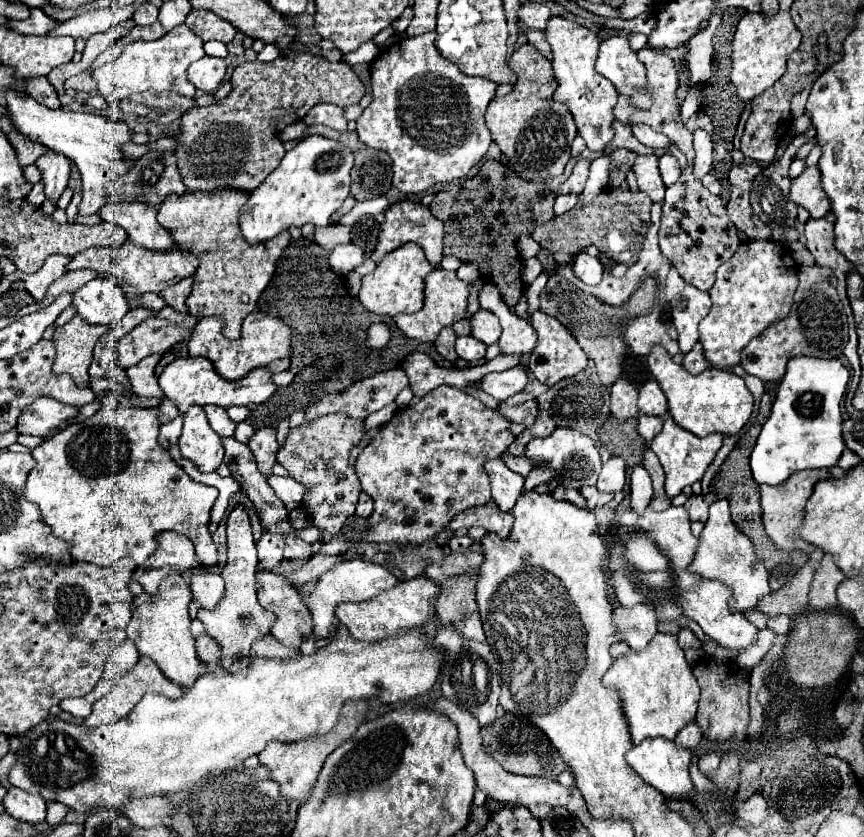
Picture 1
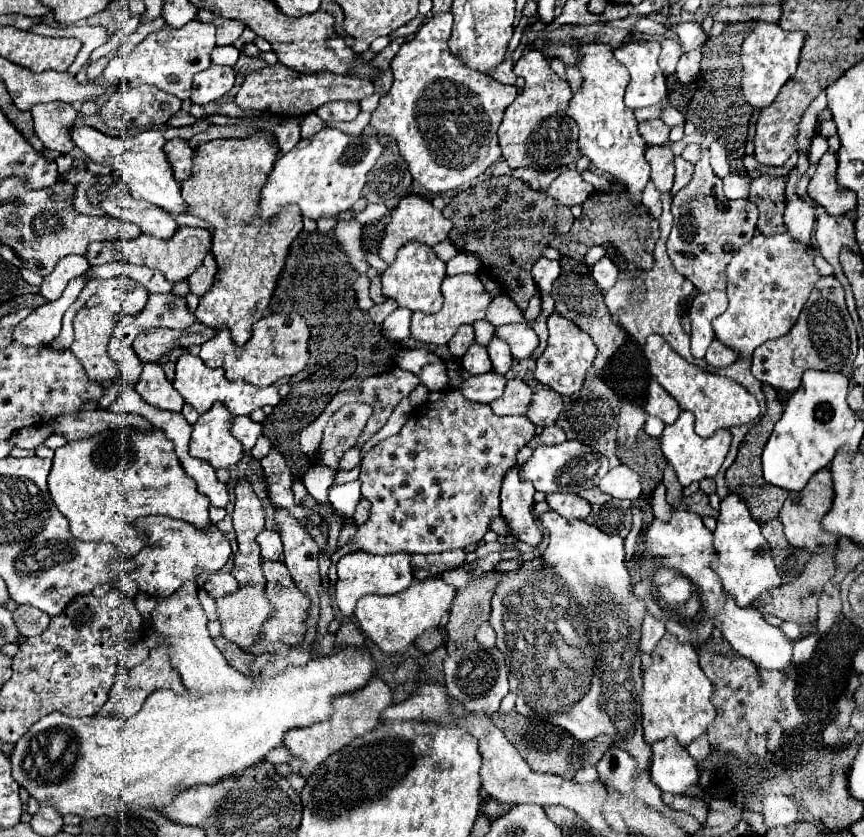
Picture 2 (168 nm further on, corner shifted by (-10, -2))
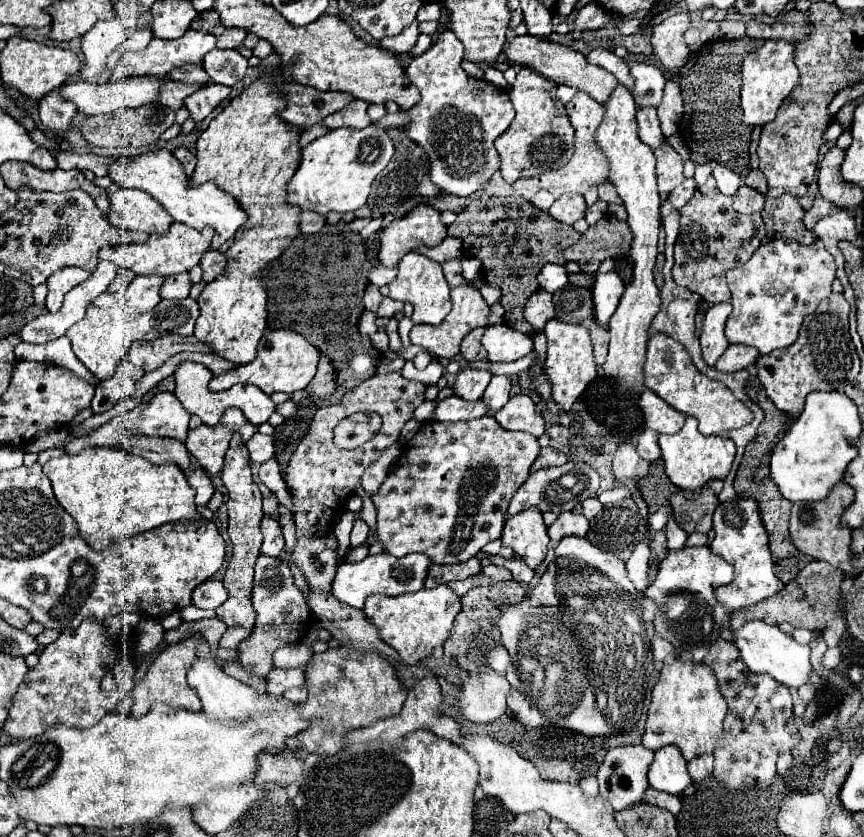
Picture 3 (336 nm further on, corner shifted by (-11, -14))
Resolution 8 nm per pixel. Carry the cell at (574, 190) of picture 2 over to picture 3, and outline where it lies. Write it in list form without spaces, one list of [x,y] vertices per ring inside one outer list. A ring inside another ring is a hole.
[[[562,194],[550,206],[550,216],[564,224],[574,224],[584,216],[584,212],[586,212],[586,202],[580,194]]]

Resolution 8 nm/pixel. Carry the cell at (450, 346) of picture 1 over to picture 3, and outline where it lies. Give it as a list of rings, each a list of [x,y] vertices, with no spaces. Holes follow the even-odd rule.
[[[474,328],[468,336],[464,336],[462,344],[460,344],[460,356],[468,362],[478,362],[478,360],[486,360],[484,354],[484,346],[480,344],[480,338],[484,334],[484,328]]]

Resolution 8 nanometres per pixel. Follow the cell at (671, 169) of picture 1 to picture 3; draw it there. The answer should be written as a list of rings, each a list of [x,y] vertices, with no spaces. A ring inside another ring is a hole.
[[[686,178],[682,184],[678,184],[678,186],[672,190],[672,194],[668,196],[668,202],[672,204],[672,208],[680,210],[680,208],[692,198],[694,190],[696,190],[696,182],[694,182],[694,178]]]

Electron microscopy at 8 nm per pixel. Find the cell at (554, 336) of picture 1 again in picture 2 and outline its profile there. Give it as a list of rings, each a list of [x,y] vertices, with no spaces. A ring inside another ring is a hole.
[[[553,312],[547,318],[547,330],[549,330],[549,340],[547,340],[547,348],[545,352],[537,358],[537,370],[535,370],[535,378],[549,386],[551,390],[555,390],[561,396],[571,396],[575,394],[585,380],[587,370],[593,366],[593,358],[597,354],[597,346],[593,344],[591,336],[587,332],[583,332],[577,324],[569,322],[567,318],[559,316],[557,312]]]

